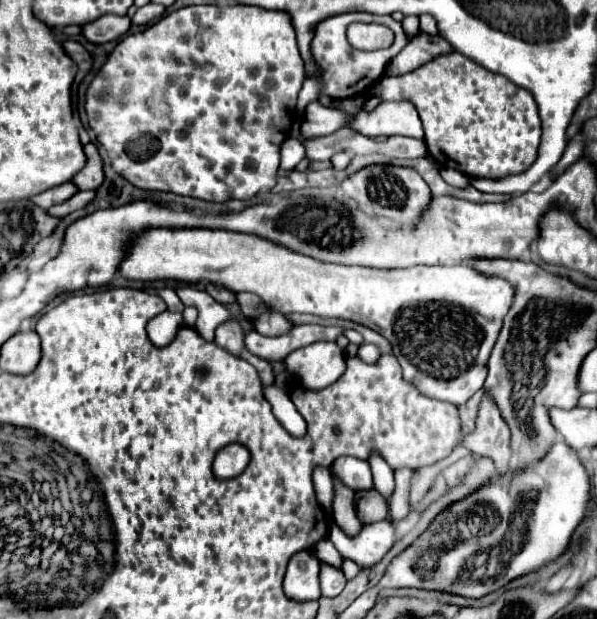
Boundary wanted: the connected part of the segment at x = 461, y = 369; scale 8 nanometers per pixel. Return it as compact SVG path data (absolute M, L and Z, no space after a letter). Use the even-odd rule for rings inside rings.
M147 229L129 245L127 257L119 265L119 271L125 279L133 281L211 281L233 293L249 291L259 295L269 311L283 315L311 313L319 317L349 319L365 325L381 333L393 345L395 357L407 381L411 381L421 393L453 405L465 403L477 389L483 387L487 377L487 359L513 297L513 289L505 279L485 277L469 265L415 265L407 269L347 267L289 251L283 245L257 235L223 229ZM443 305L457 305L461 309L441 309Z

